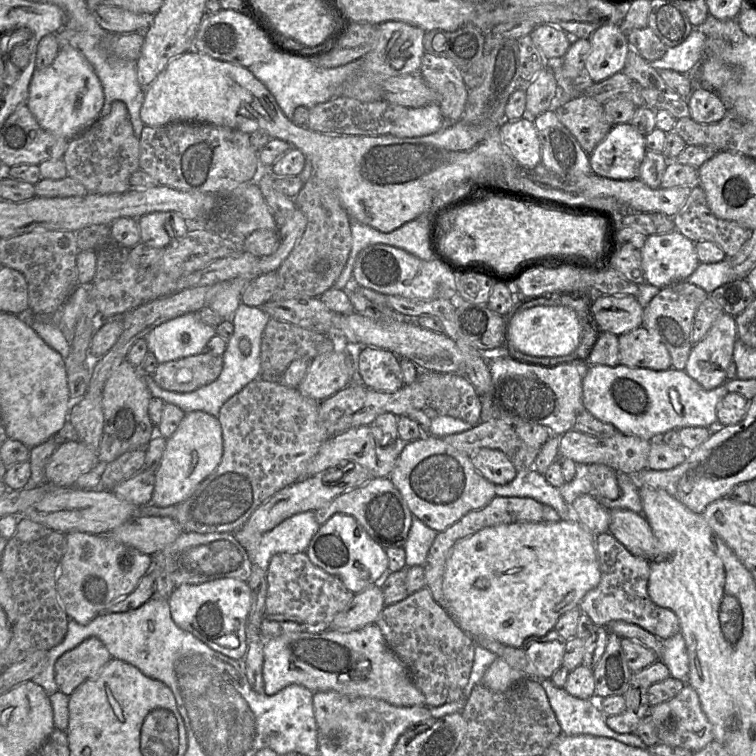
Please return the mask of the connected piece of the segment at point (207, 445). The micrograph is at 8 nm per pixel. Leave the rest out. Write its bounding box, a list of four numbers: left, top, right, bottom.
[151,411,222,507]

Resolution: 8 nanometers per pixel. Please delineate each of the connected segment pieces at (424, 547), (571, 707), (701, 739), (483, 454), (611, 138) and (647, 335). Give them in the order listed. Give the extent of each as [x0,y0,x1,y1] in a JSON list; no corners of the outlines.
[[404,517,439,566],[539,679,648,749],[650,684,714,752],[470,448,518,485],[589,123,646,180],[618,326,672,371]]

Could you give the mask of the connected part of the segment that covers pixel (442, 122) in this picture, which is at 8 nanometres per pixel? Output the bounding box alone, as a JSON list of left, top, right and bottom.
[390,103,447,138]

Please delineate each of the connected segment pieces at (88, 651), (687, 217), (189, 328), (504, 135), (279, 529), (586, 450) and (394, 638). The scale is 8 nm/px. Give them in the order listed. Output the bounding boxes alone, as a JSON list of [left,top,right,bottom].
[[55,637,112,696],[673,184,752,258],[145,312,216,364],[500,116,541,169],[234,511,320,575],[559,430,651,474],[375,587,476,706]]

